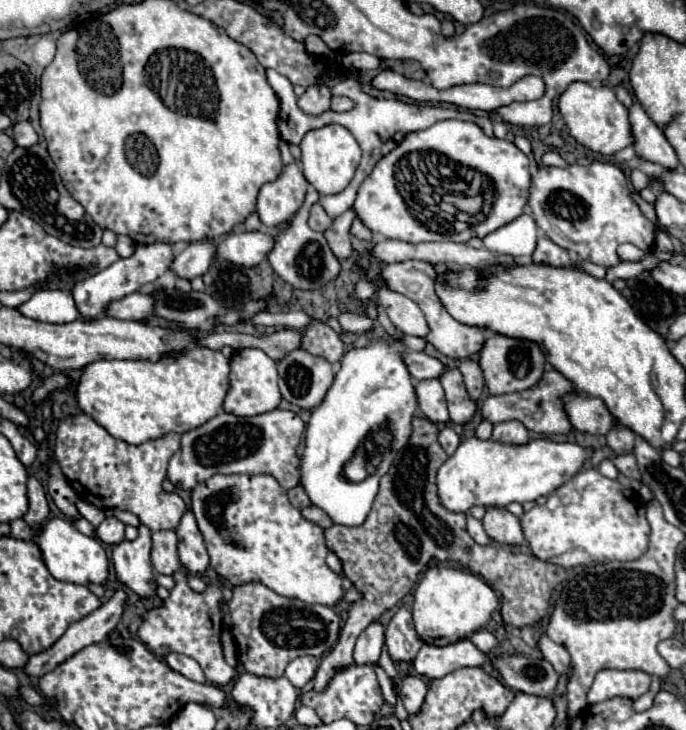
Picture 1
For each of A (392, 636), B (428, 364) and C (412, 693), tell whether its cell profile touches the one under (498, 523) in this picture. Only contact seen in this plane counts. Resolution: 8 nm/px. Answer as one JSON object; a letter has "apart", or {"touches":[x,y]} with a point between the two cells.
{"A":"apart","B":"apart","C":"apart"}

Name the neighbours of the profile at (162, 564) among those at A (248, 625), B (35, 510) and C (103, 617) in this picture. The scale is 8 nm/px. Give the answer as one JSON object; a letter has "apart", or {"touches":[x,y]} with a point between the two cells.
{"A":"apart","B":"apart","C":"apart"}

